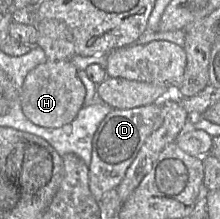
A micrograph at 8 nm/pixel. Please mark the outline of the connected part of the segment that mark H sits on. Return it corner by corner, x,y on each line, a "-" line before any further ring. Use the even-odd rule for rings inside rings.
38,18
36,29
38,39
35,46
40,47
45,55
46,61
33,70
31,70
23,83
20,95
22,111
24,115
34,124
45,128
59,128
69,124
77,116
79,110
83,107
86,95
86,88
78,77
78,69
71,62
71,58
76,55
74,38
67,25
56,19

